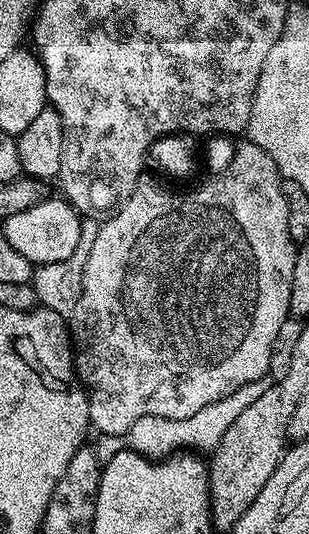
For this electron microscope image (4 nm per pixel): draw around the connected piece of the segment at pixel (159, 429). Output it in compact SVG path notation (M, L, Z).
M267 380L246 383L246 387L238 387L234 395L226 395L226 399L218 399L218 403L210 403L210 407L202 407L202 411L194 411L194 415L186 419L143 417L138 419L134 427L130 427L130 431L126 431L123 437L101 436L100 445L95 446L96 454L102 459L121 453L124 449L141 453L149 459L163 459L181 451L195 451L200 455L211 454L212 450L218 447L218 443L222 443L222 435L230 431L234 419L238 419L238 415L242 415L242 411L246 411L250 403L255 403L261 397L262 391L268 389L268 386Z

